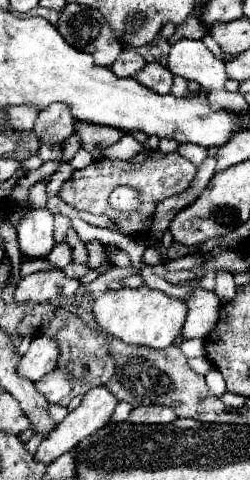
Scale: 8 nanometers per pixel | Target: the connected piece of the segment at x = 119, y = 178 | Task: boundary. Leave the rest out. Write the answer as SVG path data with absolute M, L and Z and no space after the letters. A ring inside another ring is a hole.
M148 153L144 163L128 163L128 161L110 161L110 159L96 159L92 161L88 167L74 171L74 175L62 185L58 197L72 205L78 211L88 211L88 213L98 213L98 215L106 215L116 231L120 231L122 235L138 235L138 233L150 233L150 225L152 225L152 215L154 215L154 207L164 201L166 197L178 195L182 191L188 189L188 185L192 183L196 175L196 165L192 165L188 159L180 157L178 153L170 153L170 155L162 155L158 153ZM120 187L132 187L140 193L140 207L134 211L116 211L110 207L108 197L110 193Z

